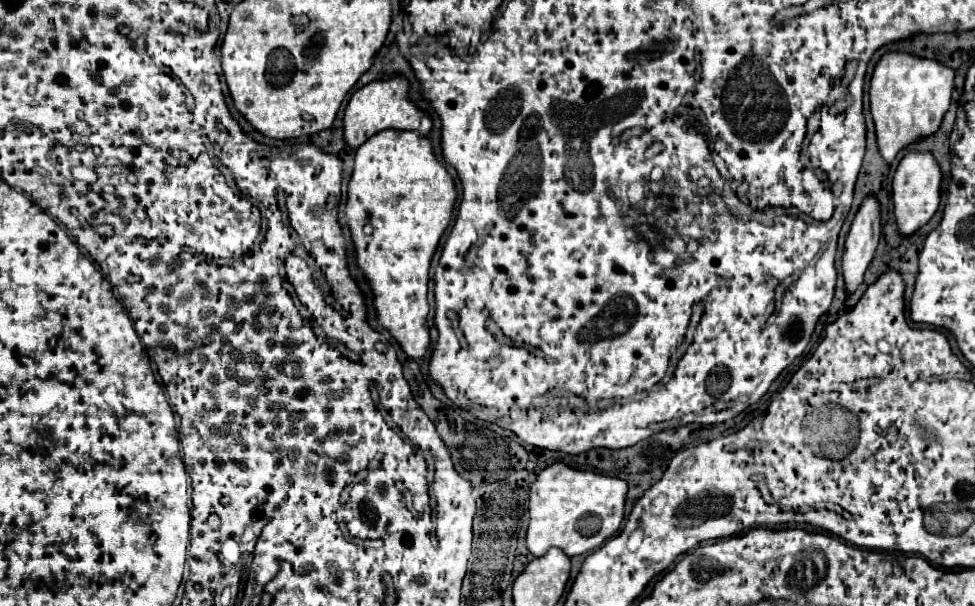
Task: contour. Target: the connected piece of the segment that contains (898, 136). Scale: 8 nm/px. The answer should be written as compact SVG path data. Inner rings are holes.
M890 52L882 56L870 82L870 112L876 126L878 150L886 164L892 164L896 154L908 144L938 132L942 118L950 108L952 88L954 70L936 60L918 58L906 52Z

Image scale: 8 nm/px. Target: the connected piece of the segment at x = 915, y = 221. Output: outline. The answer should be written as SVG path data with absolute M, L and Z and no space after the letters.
M914 152L902 158L892 180L892 202L900 236L912 236L934 216L934 212L940 206L940 182L942 172L930 152Z

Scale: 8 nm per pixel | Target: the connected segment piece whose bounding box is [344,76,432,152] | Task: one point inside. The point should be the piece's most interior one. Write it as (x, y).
(383, 104)

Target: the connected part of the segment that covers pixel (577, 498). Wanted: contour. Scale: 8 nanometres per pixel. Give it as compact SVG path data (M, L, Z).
M562 462L544 468L530 486L526 548L536 558L544 556L550 546L564 550L568 556L586 554L600 548L620 530L626 492L628 486L620 478L574 470Z

